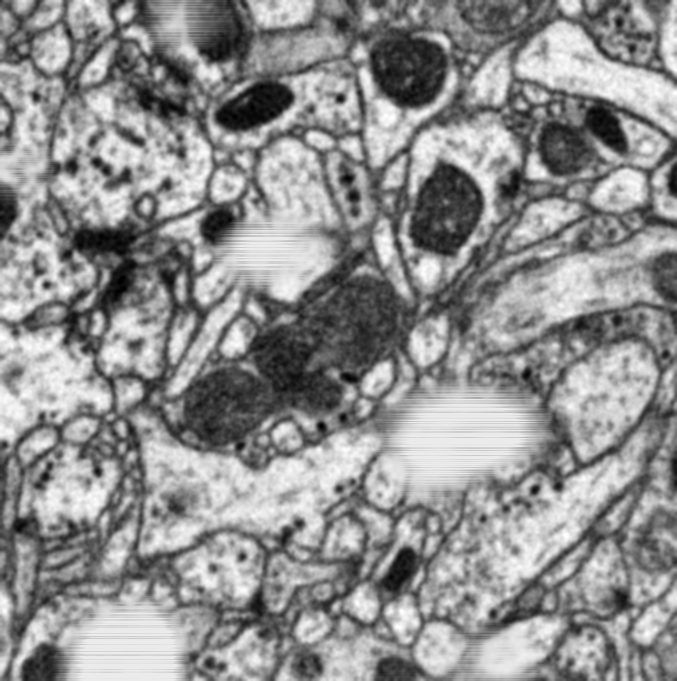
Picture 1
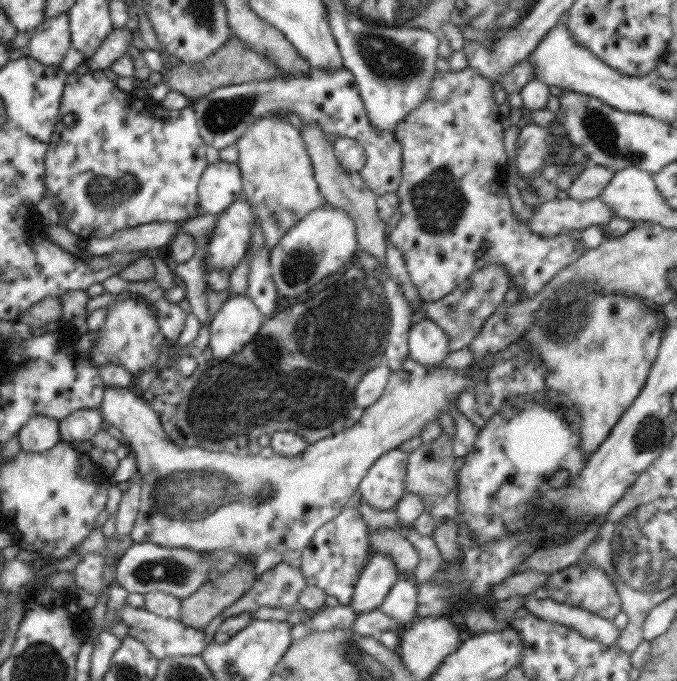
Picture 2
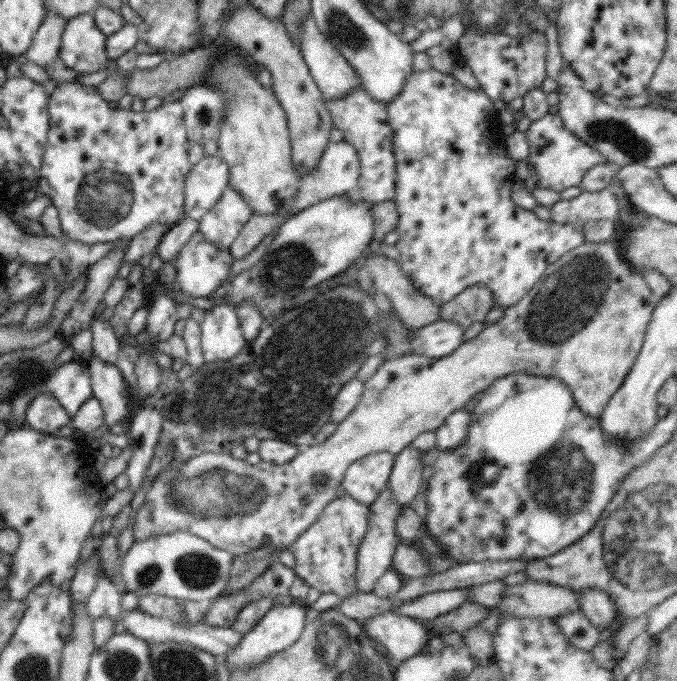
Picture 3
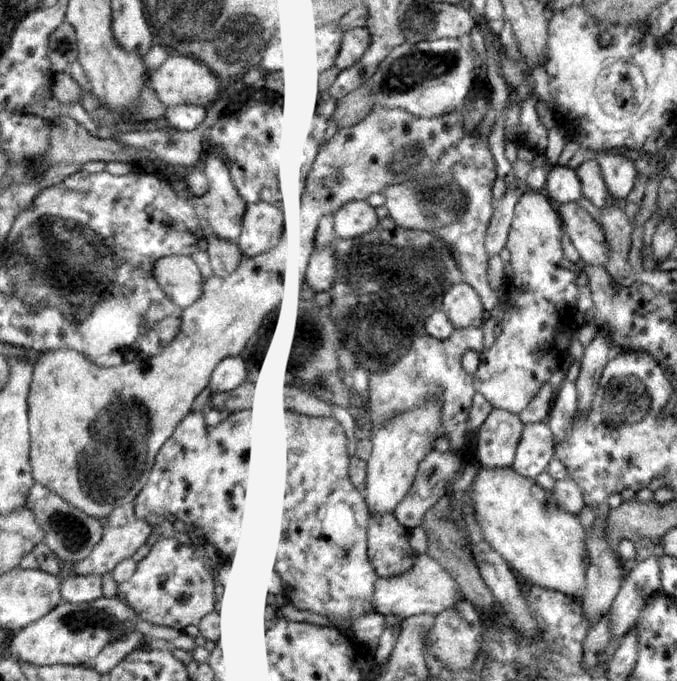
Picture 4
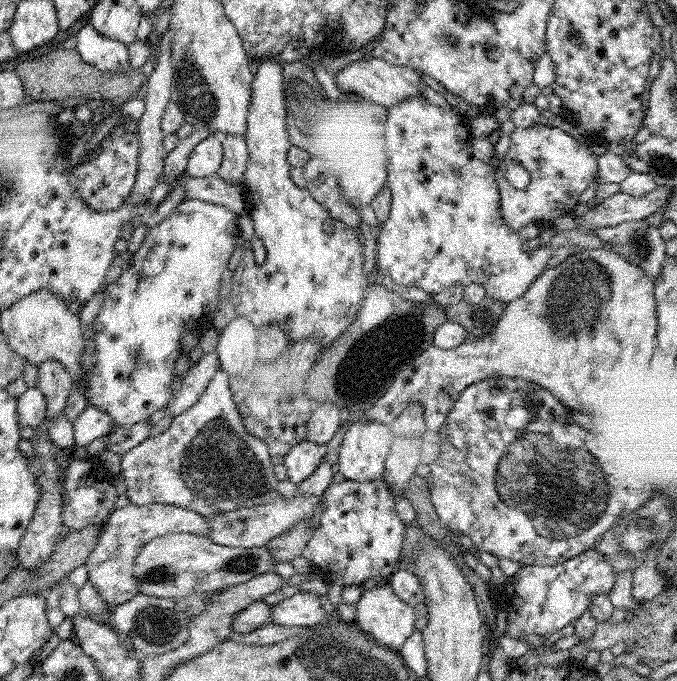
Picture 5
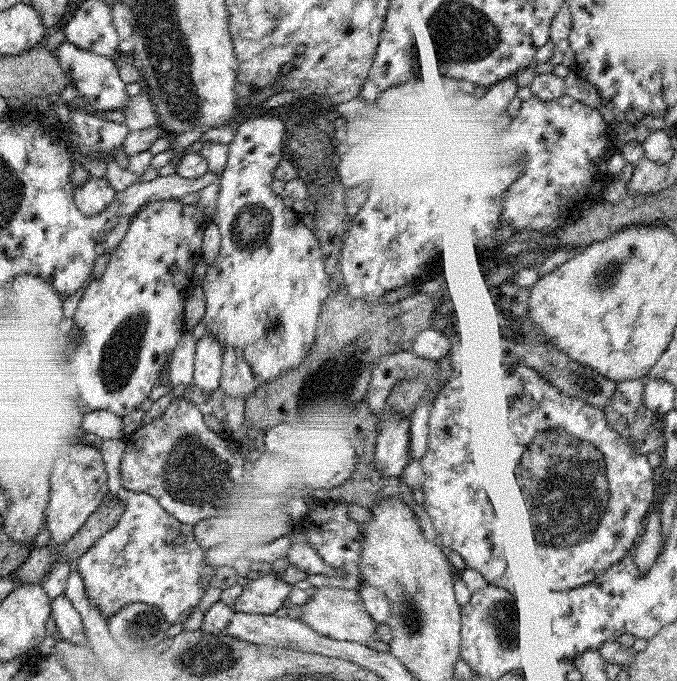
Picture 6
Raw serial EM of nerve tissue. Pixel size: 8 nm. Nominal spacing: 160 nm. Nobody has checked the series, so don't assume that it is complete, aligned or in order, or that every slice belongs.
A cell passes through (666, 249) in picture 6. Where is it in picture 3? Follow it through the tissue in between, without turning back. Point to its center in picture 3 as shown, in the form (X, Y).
(585, 317)

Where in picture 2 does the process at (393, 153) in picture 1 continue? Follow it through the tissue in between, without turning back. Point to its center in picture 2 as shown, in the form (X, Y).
(394, 65)

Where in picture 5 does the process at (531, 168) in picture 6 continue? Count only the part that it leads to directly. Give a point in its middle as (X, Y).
(561, 167)

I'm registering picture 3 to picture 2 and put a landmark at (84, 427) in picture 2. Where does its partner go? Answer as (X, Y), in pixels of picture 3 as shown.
(91, 420)

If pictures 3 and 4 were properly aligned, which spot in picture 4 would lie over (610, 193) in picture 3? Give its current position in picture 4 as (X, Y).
(105, 562)

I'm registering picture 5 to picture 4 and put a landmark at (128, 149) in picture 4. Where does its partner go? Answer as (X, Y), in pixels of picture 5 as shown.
(470, 569)

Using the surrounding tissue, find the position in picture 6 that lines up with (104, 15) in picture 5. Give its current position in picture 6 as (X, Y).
(86, 18)

